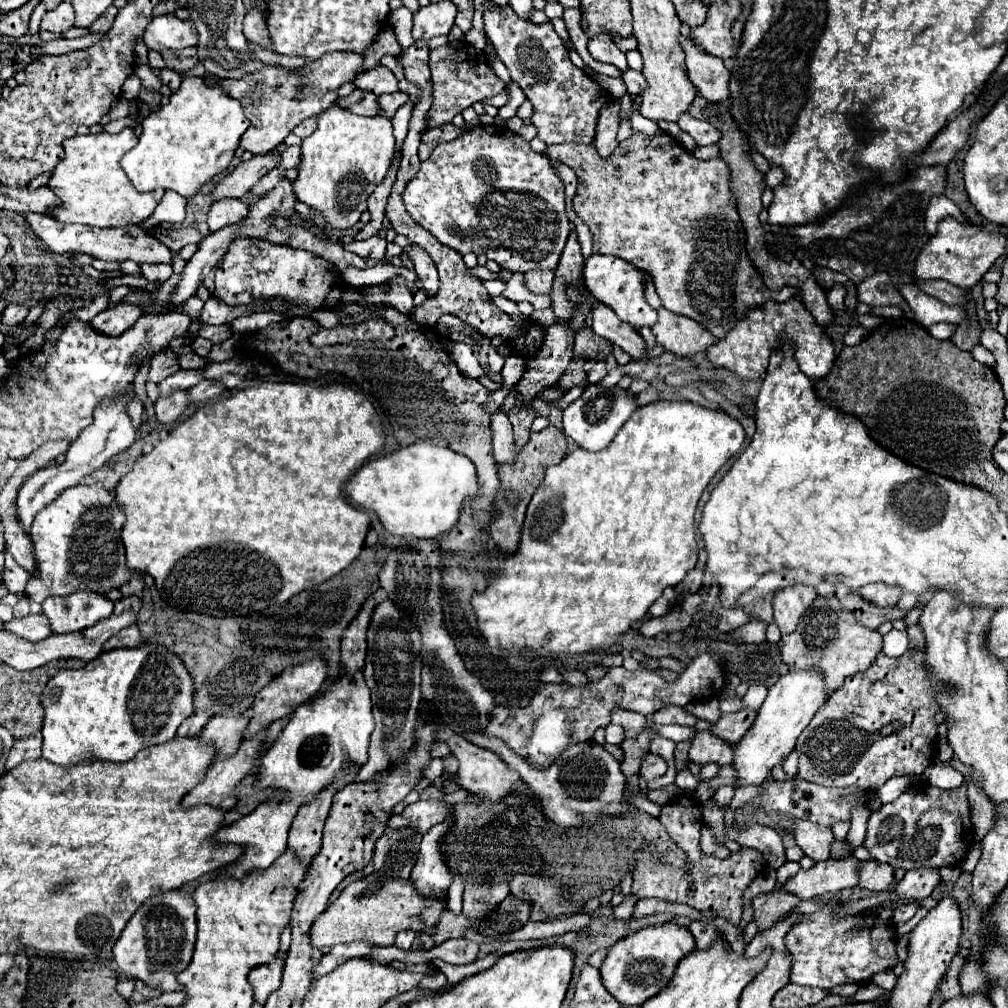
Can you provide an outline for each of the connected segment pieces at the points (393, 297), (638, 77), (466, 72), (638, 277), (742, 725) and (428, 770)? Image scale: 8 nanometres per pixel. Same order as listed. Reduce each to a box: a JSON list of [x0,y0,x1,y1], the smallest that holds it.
[[365,281,413,315],[623,69,647,95],[429,43,505,127],[583,255,657,327],[713,709,757,743],[423,758,443,780]]

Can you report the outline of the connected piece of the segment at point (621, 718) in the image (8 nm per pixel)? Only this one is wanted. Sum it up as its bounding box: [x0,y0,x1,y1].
[611,707,645,737]

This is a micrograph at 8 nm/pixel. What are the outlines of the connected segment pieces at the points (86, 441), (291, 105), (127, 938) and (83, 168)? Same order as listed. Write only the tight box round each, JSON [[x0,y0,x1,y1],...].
[[17,395,137,529],[205,51,363,155],[113,889,195,993],[49,127,165,227]]

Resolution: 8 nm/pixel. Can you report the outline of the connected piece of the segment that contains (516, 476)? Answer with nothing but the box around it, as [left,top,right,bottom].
[491,425,567,555]

